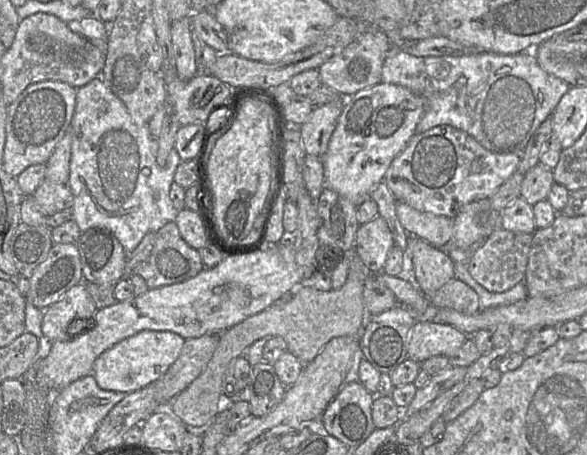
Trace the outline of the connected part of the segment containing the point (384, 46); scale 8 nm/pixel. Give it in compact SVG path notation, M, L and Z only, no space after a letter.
M369 31L358 36L345 47L319 67L319 75L323 85L326 85L343 97L350 97L360 90L370 88L382 82L382 67L392 45L382 31Z

